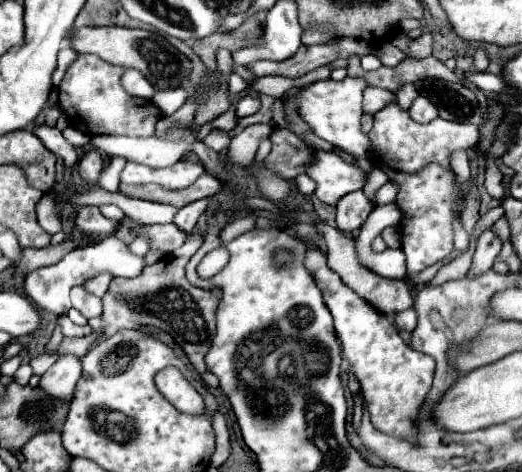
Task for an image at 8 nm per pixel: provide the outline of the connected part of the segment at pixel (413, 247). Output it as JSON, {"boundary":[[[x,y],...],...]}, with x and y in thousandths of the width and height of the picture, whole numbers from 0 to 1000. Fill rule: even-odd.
{"boundary":[[[818,347],[807,364],[776,369],[753,356],[730,356],[745,373],[745,386],[764,394],[757,432],[768,445],[764,496],[768,496],[768,530],[780,542],[780,572],[807,576],[810,568],[856,547],[868,521],[868,470],[879,449],[891,445],[891,424],[898,411],[902,381],[875,390],[872,369],[841,347]],[[776,487],[776,492],[772,492]]]}

